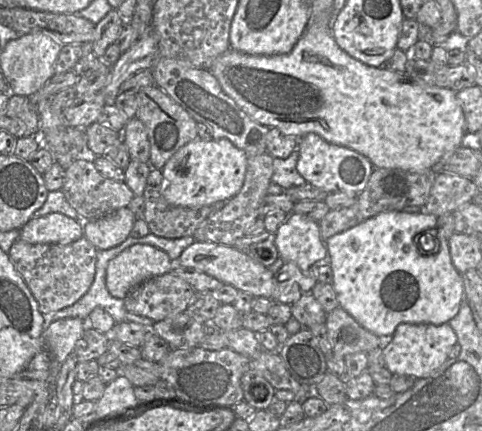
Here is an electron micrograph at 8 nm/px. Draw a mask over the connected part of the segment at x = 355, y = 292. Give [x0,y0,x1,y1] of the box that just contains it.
[325,211,464,339]

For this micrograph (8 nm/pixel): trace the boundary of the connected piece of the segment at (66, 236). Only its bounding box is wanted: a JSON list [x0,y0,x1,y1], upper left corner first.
[20,213,83,244]

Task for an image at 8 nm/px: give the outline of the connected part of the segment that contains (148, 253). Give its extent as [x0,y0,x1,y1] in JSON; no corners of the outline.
[106,245,173,300]

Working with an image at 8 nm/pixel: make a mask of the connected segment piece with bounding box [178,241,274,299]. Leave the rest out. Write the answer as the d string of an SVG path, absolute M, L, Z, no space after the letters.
M195 241L182 252L178 259L178 265L193 268L208 274L221 283L231 285L238 291L246 292L252 297L272 299L274 273L272 273L268 267L254 261L234 246Z

